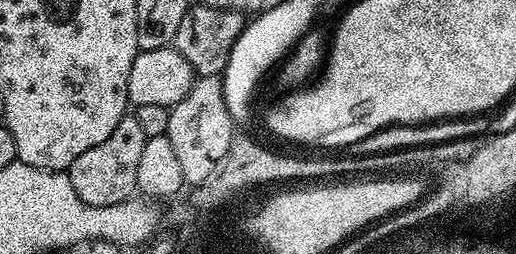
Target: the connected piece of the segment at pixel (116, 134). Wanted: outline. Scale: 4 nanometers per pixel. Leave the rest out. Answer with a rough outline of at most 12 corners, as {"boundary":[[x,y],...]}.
{"boundary":[[136,115],[66,169],[74,194],[114,206],[137,191],[148,138]]}

